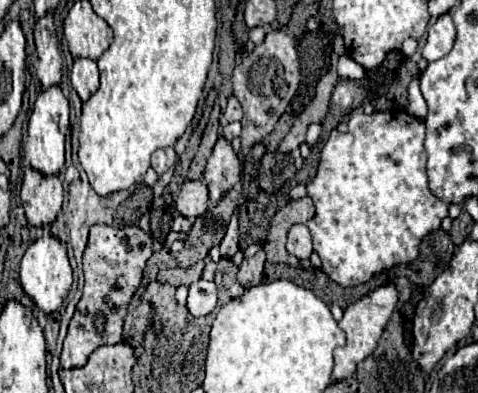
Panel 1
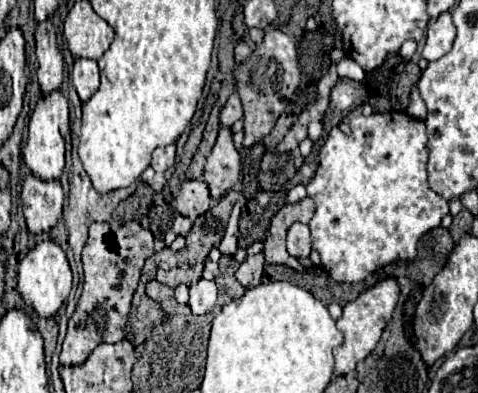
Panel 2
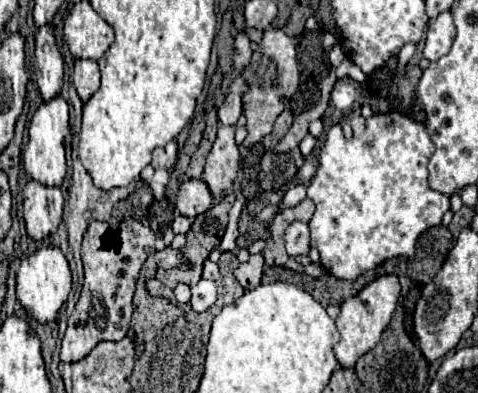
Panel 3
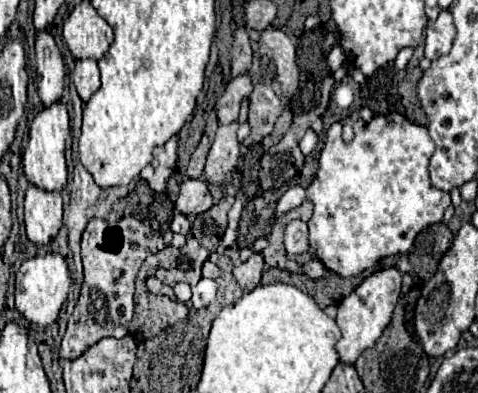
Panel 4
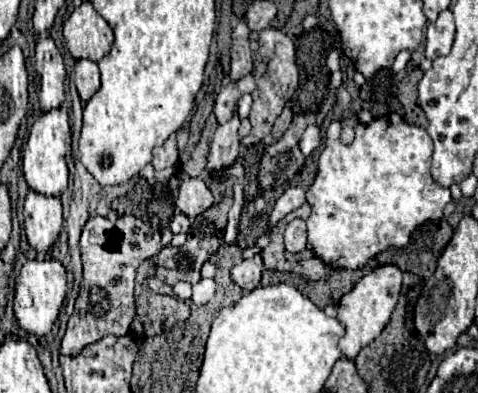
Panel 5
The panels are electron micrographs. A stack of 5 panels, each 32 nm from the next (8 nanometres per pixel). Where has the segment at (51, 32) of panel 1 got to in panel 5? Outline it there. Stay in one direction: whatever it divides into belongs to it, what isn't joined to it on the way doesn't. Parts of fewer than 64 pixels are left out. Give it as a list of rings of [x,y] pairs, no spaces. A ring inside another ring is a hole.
[[[40,38],[40,42],[36,44],[36,76],[40,80],[38,100],[42,112],[60,108],[66,102],[66,68],[62,62],[62,54],[54,46],[52,38]]]

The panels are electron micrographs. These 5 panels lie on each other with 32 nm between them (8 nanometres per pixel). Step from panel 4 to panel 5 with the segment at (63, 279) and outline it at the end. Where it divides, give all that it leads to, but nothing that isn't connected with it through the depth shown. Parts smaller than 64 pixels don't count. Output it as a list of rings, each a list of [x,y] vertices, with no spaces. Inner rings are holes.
[[[40,258],[24,264],[20,276],[16,278],[14,298],[14,314],[20,330],[32,336],[46,336],[60,314],[64,298],[66,298],[66,270],[56,258]]]

